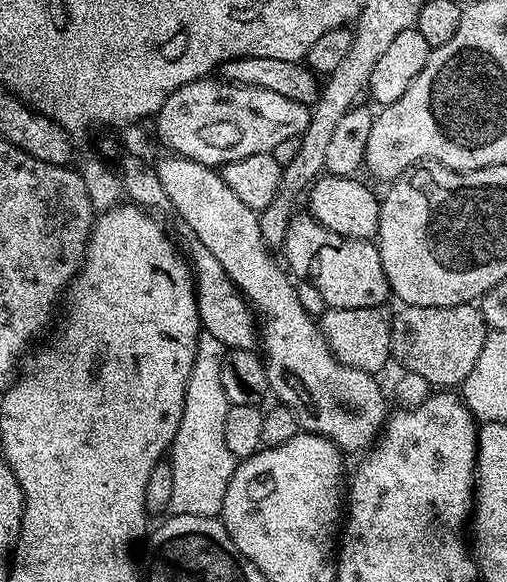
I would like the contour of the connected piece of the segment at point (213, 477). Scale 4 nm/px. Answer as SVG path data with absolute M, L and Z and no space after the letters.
M202 331L197 336L195 363L187 379L183 419L179 419L179 431L175 431L171 450L175 491L171 491L169 509L182 517L217 517L239 464L238 458L227 451L223 435L230 407L227 391L223 391L223 359L226 352L225 345L219 343L215 335Z

